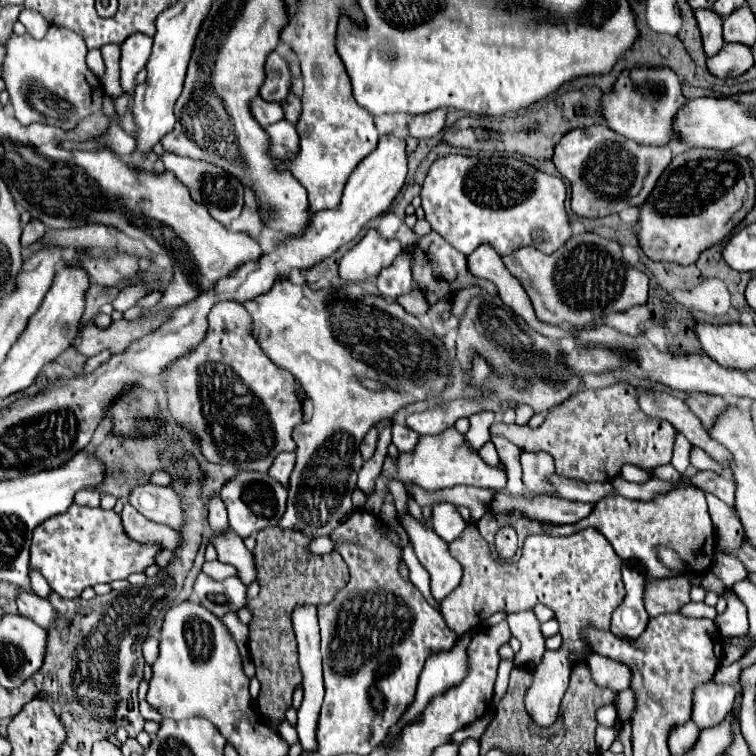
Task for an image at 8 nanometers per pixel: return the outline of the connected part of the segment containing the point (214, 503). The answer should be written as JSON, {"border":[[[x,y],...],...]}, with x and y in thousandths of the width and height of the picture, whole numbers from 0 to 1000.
{"border":[[[283,651],[280,656],[275,656],[275,688],[283,704],[299,701],[302,698],[302,677],[299,677],[299,667],[294,664],[291,653]]]}

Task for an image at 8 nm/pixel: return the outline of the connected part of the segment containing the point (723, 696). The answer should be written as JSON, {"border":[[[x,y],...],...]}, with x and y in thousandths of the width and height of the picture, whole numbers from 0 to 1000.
{"border":[[[937,902],[926,910],[921,910],[915,952],[926,963],[952,958],[960,950],[960,944],[968,939],[971,923],[974,923],[974,913],[963,905]]]}

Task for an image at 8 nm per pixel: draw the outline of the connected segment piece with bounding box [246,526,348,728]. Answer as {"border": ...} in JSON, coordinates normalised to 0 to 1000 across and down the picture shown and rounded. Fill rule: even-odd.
{"border":[[[370,696],[349,698],[339,709],[339,751],[344,786],[333,791],[325,804],[333,810],[333,820],[328,825],[331,833],[331,865],[339,881],[339,897],[344,902],[341,934],[352,955],[365,963],[365,958],[376,950],[376,942],[386,931],[386,915],[399,902],[399,892],[394,884],[394,860],[392,841],[386,833],[386,810],[392,802],[426,802],[437,799],[439,791],[458,775],[460,770],[460,749],[455,746],[447,730],[415,733],[410,730],[413,709],[399,706],[397,701],[376,701]]]}

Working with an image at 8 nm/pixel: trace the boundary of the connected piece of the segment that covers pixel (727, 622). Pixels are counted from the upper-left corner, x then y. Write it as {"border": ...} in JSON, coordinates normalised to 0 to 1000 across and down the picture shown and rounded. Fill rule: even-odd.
{"border":[[[960,778],[955,786],[963,796],[963,804],[947,815],[947,825],[952,831],[952,839],[966,844],[966,841],[981,841],[987,836],[987,825],[989,825],[989,812],[984,804],[984,796],[971,786],[968,778]]]}

